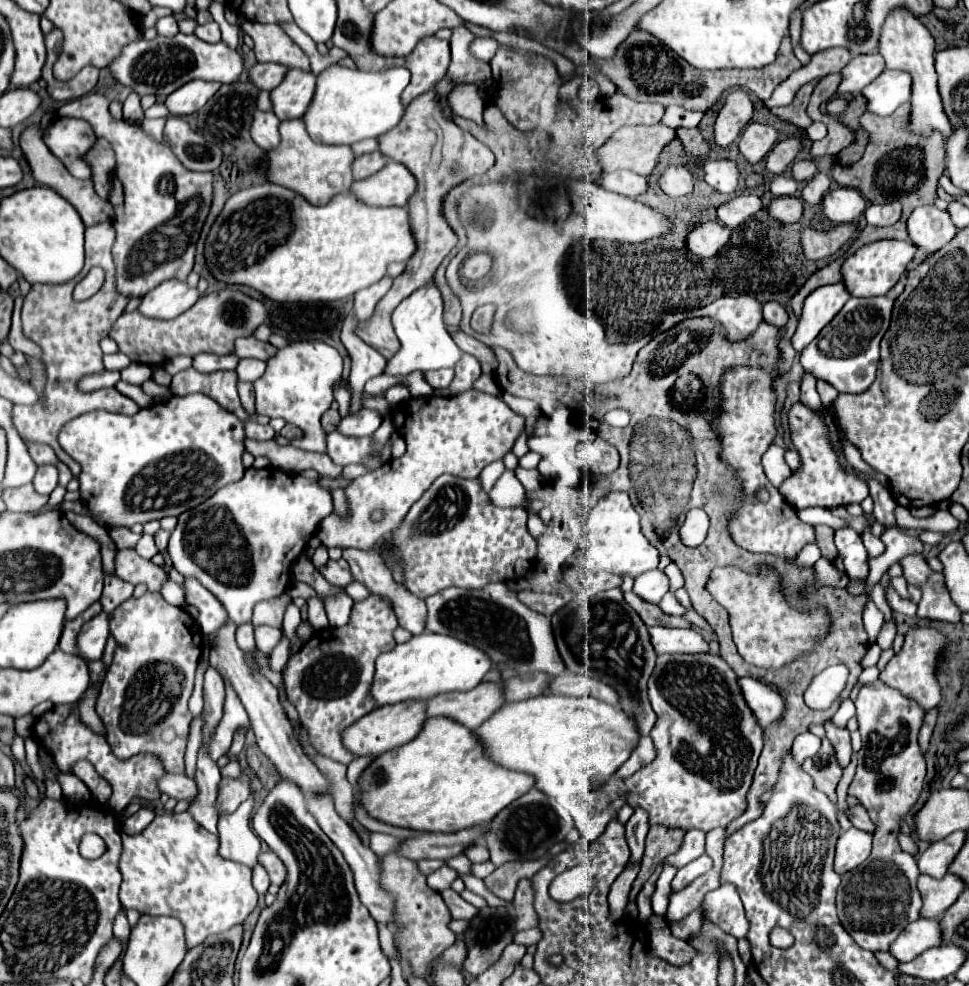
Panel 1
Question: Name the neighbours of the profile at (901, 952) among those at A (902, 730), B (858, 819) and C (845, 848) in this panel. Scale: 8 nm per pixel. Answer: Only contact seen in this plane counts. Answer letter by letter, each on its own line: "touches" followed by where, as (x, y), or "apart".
A: touches (901, 931)
B: apart
C: apart

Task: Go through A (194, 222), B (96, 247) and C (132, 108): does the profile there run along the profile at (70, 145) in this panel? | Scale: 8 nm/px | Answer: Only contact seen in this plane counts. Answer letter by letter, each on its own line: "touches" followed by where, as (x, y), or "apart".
A: touches (80, 118)
B: apart
C: apart

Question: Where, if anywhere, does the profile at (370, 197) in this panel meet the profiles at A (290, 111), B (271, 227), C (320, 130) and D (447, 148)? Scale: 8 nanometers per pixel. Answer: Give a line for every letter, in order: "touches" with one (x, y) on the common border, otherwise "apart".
A: apart
B: touches (373, 205)
C: apart
D: touches (412, 176)

